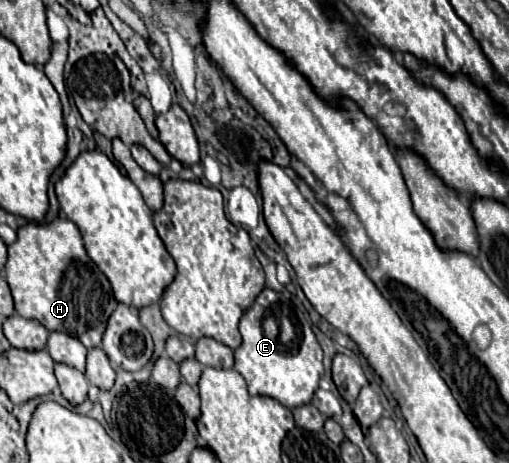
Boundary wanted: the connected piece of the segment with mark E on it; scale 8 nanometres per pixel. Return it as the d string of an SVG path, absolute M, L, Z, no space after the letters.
M265 287L257 295L253 305L243 313L243 317L239 321L239 331L241 331L243 343L233 351L235 369L245 379L249 393L251 395L269 395L289 409L309 403L315 389L319 387L319 379L323 375L323 351L321 351L321 345L319 345L315 333L311 331L311 325L295 313L293 303L283 293Z

